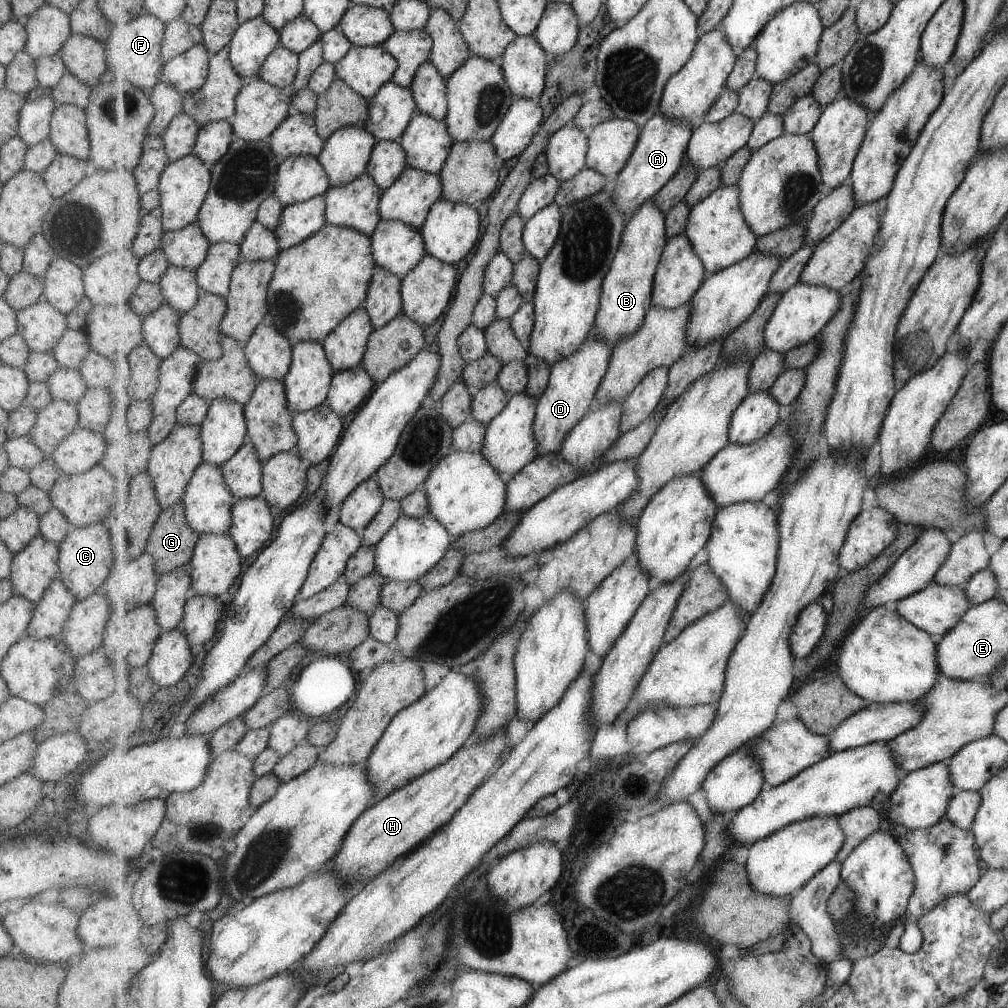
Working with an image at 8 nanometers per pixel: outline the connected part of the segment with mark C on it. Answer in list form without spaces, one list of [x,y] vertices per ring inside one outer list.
[[[96,522],[84,527],[72,527],[58,542],[57,578],[69,589],[75,600],[93,594],[108,575],[110,566],[115,562],[109,533],[103,523]]]

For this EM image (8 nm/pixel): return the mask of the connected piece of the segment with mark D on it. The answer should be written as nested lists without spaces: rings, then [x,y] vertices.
[[[595,332],[581,347],[580,352],[551,367],[550,381],[545,394],[538,400],[534,435],[538,442],[538,456],[559,454],[565,439],[591,410],[593,399],[612,359],[611,345]]]

